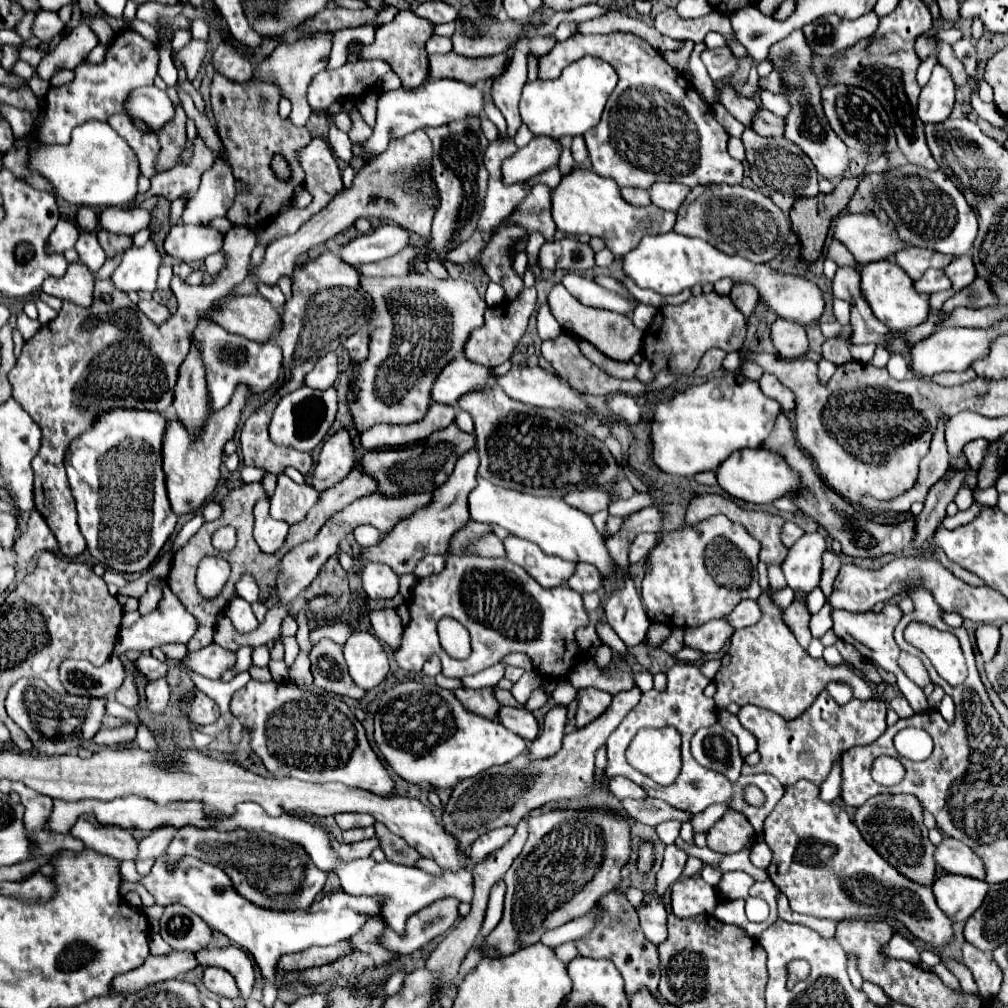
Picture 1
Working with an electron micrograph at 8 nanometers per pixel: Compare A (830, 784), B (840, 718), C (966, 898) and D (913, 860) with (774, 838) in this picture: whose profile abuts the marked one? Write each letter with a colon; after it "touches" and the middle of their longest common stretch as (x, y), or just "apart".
A: touches (821, 797)
B: touches (804, 779)
C: touches (940, 907)
D: touches (885, 859)

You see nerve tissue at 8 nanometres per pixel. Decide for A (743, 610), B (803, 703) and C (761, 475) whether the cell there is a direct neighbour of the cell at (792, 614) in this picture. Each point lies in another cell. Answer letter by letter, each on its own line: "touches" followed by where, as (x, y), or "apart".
A: apart
B: touches (791, 631)
C: apart

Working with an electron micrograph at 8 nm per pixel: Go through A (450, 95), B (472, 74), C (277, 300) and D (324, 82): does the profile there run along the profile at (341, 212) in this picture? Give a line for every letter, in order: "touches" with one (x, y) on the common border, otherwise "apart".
A: touches (398, 138)
B: apart
C: touches (265, 282)
D: apart

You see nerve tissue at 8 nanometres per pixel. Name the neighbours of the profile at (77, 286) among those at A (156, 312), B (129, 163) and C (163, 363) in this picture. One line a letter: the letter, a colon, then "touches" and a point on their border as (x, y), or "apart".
A: apart
B: apart
C: touches (80, 306)

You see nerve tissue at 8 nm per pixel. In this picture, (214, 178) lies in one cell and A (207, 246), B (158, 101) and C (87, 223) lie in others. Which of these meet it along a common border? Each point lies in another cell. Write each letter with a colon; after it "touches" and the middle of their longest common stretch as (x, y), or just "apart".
A: touches (195, 223)
B: apart
C: apart

